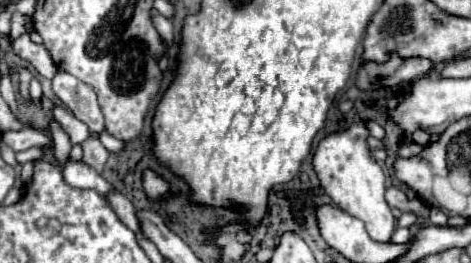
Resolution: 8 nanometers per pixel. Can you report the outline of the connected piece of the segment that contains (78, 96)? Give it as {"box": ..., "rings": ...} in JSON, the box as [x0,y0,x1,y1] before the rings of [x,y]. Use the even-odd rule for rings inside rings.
{"box":[52,71,104,133],"rings":[[[58,71],[52,79],[52,89],[58,99],[76,115],[76,119],[90,127],[92,133],[100,133],[104,129],[104,117],[92,87],[78,81],[70,73]]]}

